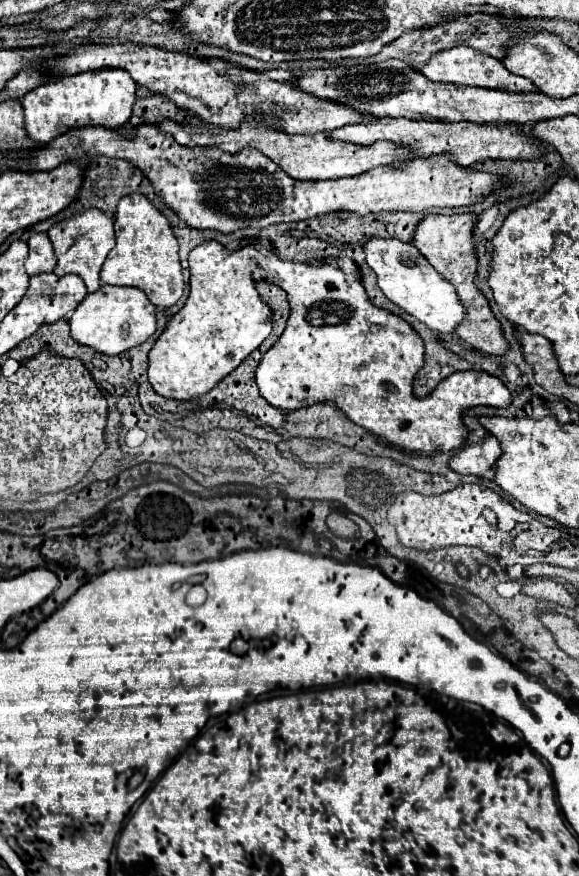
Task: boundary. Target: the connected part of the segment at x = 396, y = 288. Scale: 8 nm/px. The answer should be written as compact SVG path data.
M368 237L364 241L364 253L368 267L378 277L380 289L392 303L414 315L436 333L452 333L456 325L460 325L464 319L464 305L456 297L452 283L442 279L440 273L436 273L436 269L424 259L424 255L420 255L412 243L404 243L400 239Z

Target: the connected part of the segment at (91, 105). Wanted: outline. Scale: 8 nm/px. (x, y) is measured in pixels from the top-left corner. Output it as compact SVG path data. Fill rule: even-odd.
M98 69L44 83L32 93L26 93L22 99L28 137L32 137L38 143L50 143L58 135L64 135L66 131L76 127L92 125L92 127L116 129L128 123L136 101L136 89L138 85L130 77L130 73L122 69ZM60 117L62 117L62 131L60 131Z

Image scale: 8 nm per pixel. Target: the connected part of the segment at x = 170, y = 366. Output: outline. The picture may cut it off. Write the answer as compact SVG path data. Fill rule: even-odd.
M204 241L190 251L190 295L184 307L168 321L164 333L158 337L154 347L148 353L148 381L158 395L170 399L192 399L208 393L216 383L220 383L228 373L232 373L242 359L246 359L260 343L270 335L270 313L268 305L260 301L256 293L250 261L254 247L244 247L238 251L229 251L218 241Z

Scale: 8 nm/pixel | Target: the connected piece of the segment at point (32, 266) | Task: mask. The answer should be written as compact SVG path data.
M34 233L28 239L28 247L30 247L30 257L26 261L28 275L32 277L38 273L52 273L56 267L56 257L54 257L54 249L52 249L48 235L46 233Z

